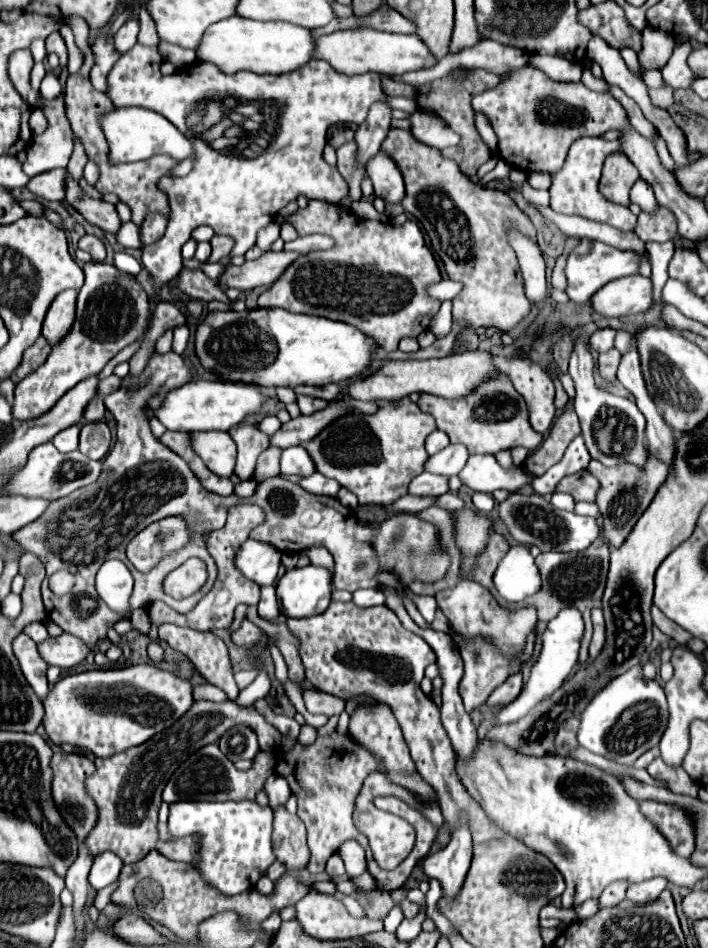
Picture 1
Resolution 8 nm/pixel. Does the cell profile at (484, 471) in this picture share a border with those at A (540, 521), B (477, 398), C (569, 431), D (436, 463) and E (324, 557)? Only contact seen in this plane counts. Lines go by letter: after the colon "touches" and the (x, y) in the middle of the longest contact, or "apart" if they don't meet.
A: touches (519, 489)
B: touches (482, 453)
C: touches (528, 472)
D: touches (464, 466)
E: apart

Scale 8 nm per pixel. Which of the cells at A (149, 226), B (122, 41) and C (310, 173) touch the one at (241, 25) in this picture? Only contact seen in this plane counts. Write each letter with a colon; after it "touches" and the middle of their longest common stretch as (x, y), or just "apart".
A: apart
B: apart
C: touches (252, 70)

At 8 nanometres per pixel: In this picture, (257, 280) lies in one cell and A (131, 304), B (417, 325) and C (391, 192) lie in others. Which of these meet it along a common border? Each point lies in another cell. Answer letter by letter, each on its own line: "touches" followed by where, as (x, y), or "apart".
A: apart
B: touches (284, 271)
C: apart

